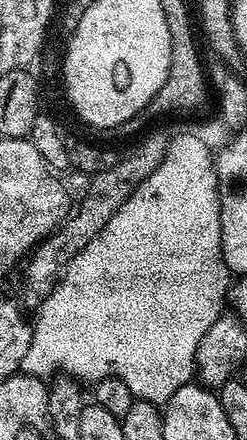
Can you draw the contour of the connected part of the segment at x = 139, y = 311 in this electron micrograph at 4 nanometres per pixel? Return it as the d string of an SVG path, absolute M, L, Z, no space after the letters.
M196 132L181 133L178 137L170 136L166 153L155 171L138 182L134 192L115 211L110 222L99 231L99 235L95 236L95 239L92 239L87 247L79 252L79 255L65 265L64 272L53 293L48 295L36 312L37 321L32 322L33 334L30 347L22 359L20 372L40 379L49 379L54 375L64 374L81 383L86 383L85 381L96 383L105 377L118 377L127 383L127 387L131 389L136 400L149 401L158 407L164 406L165 402L171 399L171 395L179 391L179 387L190 384L195 377L199 343L203 335L207 335L211 323L215 323L222 317L224 309L221 308L224 305L226 308L227 298L231 293L231 274L221 250L221 192L217 190L217 182L215 164L211 155L208 154L207 147L204 146L203 139L199 139Z

